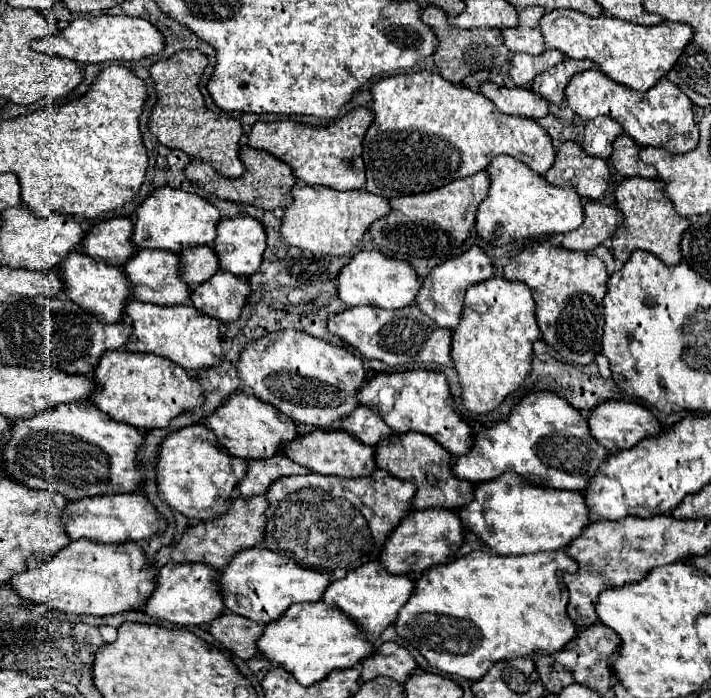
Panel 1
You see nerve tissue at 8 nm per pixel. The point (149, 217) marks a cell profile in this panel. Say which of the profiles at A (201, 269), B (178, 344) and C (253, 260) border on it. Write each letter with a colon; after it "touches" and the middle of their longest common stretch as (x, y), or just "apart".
A: touches (196, 245)
B: apart
C: touches (216, 232)

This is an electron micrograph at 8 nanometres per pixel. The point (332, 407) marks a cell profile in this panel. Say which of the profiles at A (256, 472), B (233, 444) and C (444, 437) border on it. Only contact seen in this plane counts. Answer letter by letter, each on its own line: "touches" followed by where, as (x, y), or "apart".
A: apart
B: touches (273, 407)
C: touches (359, 388)

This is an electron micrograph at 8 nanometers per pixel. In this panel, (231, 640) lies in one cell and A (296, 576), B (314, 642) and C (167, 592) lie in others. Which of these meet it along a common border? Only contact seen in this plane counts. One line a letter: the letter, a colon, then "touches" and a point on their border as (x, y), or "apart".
A: touches (244, 617)
B: touches (257, 639)
C: touches (214, 619)

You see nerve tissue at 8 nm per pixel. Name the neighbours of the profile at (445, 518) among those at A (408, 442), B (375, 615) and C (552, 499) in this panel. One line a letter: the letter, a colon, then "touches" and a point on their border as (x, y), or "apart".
A: touches (434, 507)
B: touches (388, 571)
C: touches (461, 522)

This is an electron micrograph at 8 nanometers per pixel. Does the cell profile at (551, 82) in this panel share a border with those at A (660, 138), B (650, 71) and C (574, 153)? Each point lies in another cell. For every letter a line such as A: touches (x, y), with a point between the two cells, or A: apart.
A: touches (571, 77)
B: touches (582, 59)
C: apart

